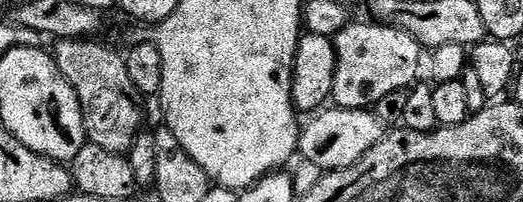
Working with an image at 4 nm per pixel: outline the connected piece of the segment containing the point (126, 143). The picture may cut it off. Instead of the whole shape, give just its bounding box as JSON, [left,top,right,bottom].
[53,39,144,155]

